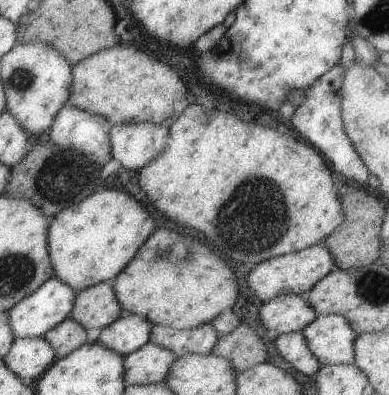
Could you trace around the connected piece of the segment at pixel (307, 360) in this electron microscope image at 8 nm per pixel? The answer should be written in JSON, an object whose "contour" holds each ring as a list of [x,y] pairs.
{"contour":[[[301,331],[282,334],[275,337],[274,340],[278,353],[287,362],[290,362],[290,365],[293,365],[293,369],[297,372],[311,378],[321,368],[321,363],[310,351]]]}

